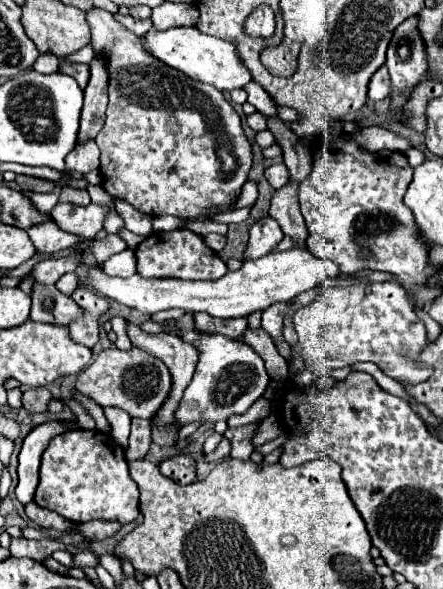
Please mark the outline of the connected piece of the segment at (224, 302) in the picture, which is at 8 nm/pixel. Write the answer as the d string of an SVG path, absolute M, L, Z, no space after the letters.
M291 248L285 252L261 256L257 260L247 260L239 270L235 272L227 270L227 274L219 280L189 281L177 280L177 278L145 280L143 276L137 274L133 274L131 278L111 278L105 276L101 268L91 268L87 284L99 294L147 314L155 314L171 308L183 308L193 314L207 312L213 318L237 318L237 316L249 316L255 310L265 310L275 302L293 300L297 294L315 288L321 280L335 274L339 274L337 264L313 256L311 252L307 252L307 248L303 250Z

